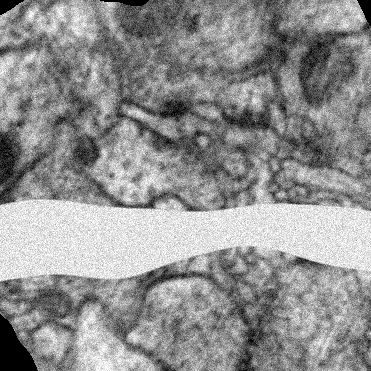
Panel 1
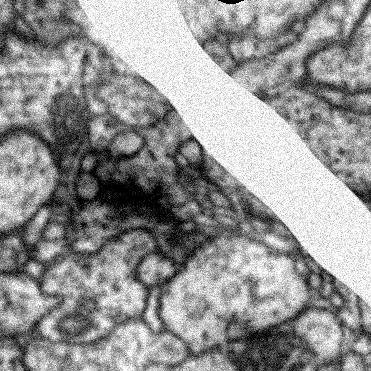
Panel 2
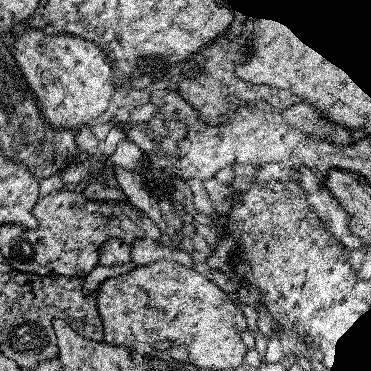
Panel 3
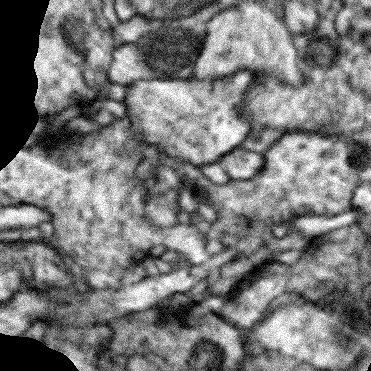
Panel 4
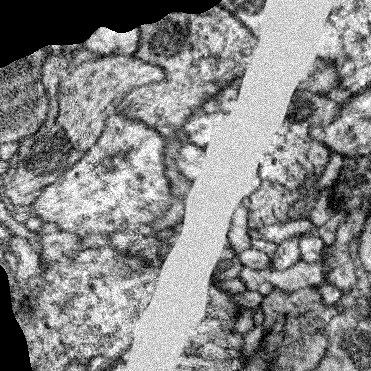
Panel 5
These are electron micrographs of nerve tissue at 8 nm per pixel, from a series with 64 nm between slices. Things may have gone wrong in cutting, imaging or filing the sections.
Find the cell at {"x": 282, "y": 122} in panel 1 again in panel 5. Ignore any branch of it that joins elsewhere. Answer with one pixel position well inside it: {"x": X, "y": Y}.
{"x": 330, "y": 294}

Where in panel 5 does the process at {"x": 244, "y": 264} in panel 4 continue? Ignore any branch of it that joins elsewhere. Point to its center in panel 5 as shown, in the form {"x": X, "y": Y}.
{"x": 311, "y": 249}

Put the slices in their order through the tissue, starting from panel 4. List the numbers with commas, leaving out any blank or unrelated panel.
4, 1, 5, 3, 2

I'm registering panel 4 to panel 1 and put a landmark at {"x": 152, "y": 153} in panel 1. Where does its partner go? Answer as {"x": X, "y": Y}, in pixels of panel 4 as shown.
{"x": 304, "y": 197}

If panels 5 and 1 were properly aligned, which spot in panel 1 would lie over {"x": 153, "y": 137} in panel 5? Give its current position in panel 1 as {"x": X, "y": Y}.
{"x": 153, "y": 289}

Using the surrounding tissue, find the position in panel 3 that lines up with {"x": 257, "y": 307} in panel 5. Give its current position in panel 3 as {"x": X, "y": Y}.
{"x": 219, "y": 179}

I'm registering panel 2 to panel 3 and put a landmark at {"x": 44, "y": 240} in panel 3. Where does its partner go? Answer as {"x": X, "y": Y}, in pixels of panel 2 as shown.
{"x": 82, "y": 298}

